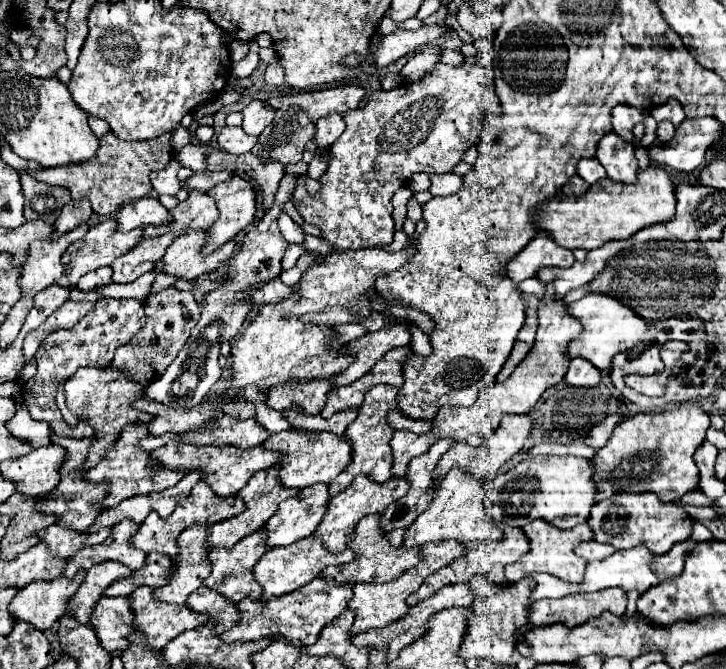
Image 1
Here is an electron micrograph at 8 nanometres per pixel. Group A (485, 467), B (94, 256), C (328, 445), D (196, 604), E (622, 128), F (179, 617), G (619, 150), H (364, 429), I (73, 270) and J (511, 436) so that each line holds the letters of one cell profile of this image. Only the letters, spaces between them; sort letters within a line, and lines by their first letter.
A J
B I
C
D
E
F
G
H

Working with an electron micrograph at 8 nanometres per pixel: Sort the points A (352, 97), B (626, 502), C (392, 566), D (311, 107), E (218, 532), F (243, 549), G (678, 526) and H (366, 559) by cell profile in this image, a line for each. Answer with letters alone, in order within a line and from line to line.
A D
B G
C H
E
F

